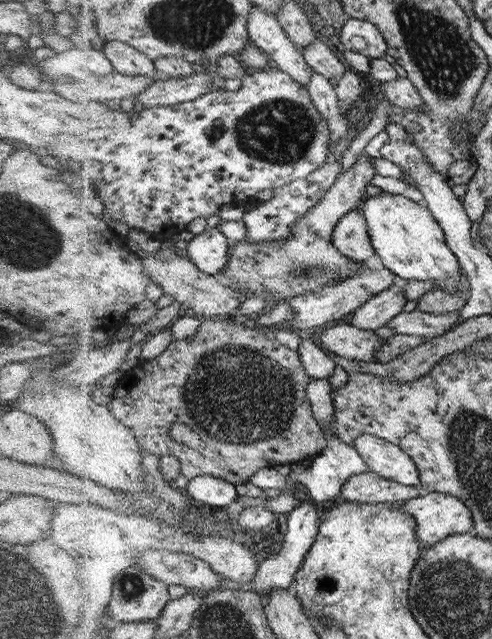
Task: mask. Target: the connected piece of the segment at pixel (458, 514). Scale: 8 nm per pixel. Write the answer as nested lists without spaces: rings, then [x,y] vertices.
[[[433,492],[396,503],[396,506],[397,509],[405,511],[407,515],[411,515],[415,519],[417,545],[421,545],[425,549],[445,540],[445,537],[472,532],[473,517],[469,506],[454,495]]]

